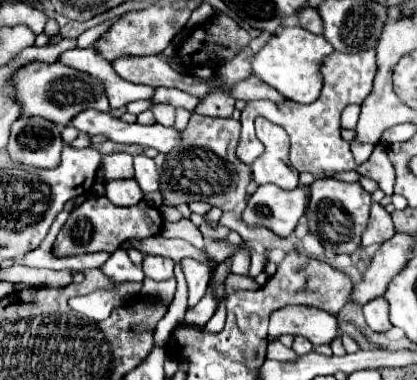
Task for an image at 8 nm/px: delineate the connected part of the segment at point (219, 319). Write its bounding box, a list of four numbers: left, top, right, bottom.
[204,297,227,333]

